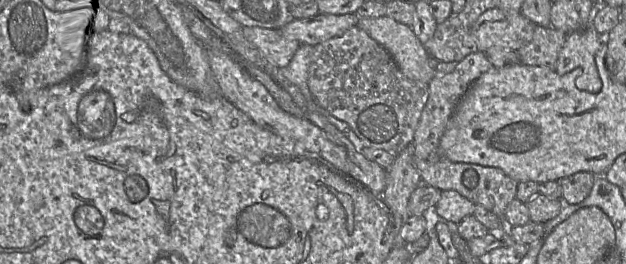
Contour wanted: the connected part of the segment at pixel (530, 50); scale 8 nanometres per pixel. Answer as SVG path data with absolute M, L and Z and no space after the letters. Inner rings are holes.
M536 25L532 39L516 51L520 63L555 70L558 54L567 35L552 26L541 27Z

